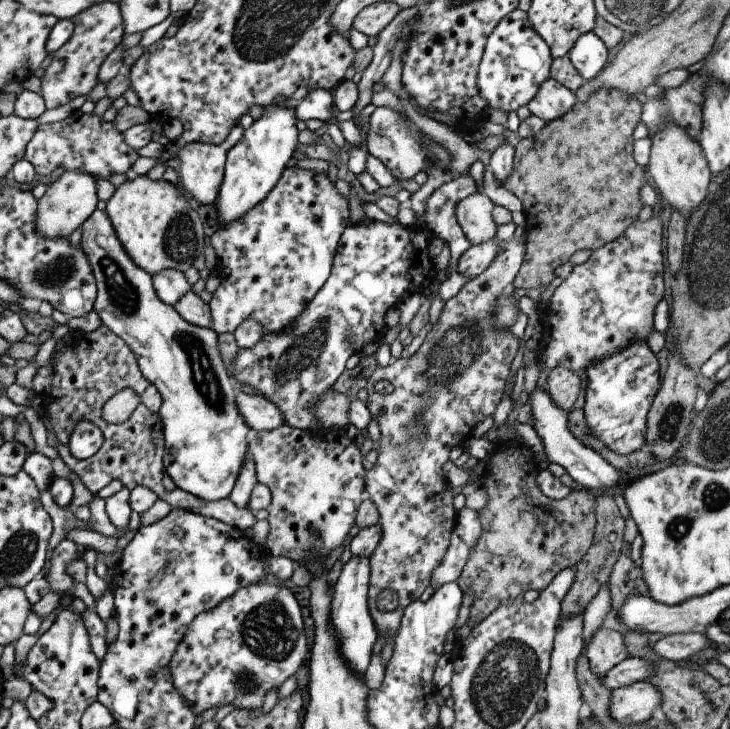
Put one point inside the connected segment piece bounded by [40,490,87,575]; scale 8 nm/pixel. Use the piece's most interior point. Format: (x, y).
(62, 520)

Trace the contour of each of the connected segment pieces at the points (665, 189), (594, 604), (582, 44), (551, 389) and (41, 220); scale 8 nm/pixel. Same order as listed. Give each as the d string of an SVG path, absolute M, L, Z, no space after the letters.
M666 119L662 130L650 140L651 151L645 173L651 176L661 199L671 206L672 211L685 216L691 214L705 199L711 176L706 161L699 154L700 146L697 140L693 141L687 136L685 129L670 124Z
M605 584L599 588L599 591L592 597L582 613L583 654L591 641L591 636L602 628L603 618L607 616L611 608L610 593L607 584Z
M592 31L579 36L566 56L584 81L595 79L607 65L607 50Z
M562 367L553 368L548 373L546 394L556 408L568 412L581 392L580 382L575 373Z
M64 170L59 178L46 186L45 193L38 199L36 231L45 239L67 239L96 210L97 201L95 178L79 170Z

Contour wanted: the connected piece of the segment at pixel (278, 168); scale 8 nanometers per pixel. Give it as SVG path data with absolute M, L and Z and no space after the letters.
M283 100L263 109L263 114L249 128L243 129L239 141L227 152L222 184L215 202L219 228L239 219L239 216L265 198L298 146L295 108L291 108L287 105L287 100Z

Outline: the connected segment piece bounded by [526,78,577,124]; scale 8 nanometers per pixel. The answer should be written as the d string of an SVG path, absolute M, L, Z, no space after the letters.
M549 78L540 85L538 92L526 106L531 115L547 124L564 116L576 102L573 92Z

